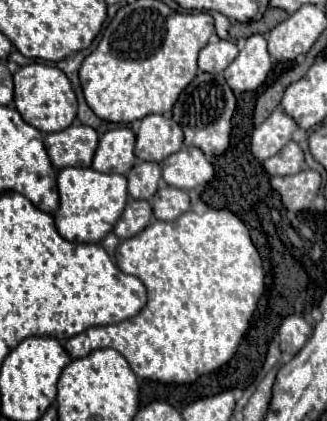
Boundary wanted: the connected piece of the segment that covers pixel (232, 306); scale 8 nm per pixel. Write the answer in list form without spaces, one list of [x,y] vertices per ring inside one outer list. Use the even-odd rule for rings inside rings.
[[[209,209],[203,215],[187,211],[171,223],[153,221],[135,237],[121,241],[115,251],[115,259],[123,273],[135,275],[143,281],[147,287],[147,305],[127,321],[105,327],[89,327],[87,331],[71,337],[65,343],[65,351],[77,359],[87,357],[95,349],[111,347],[129,361],[135,375],[159,383],[193,383],[201,375],[223,367],[235,355],[245,331],[249,329],[257,301],[265,293],[265,271],[261,255],[249,237],[249,229],[237,215],[225,209]]]

